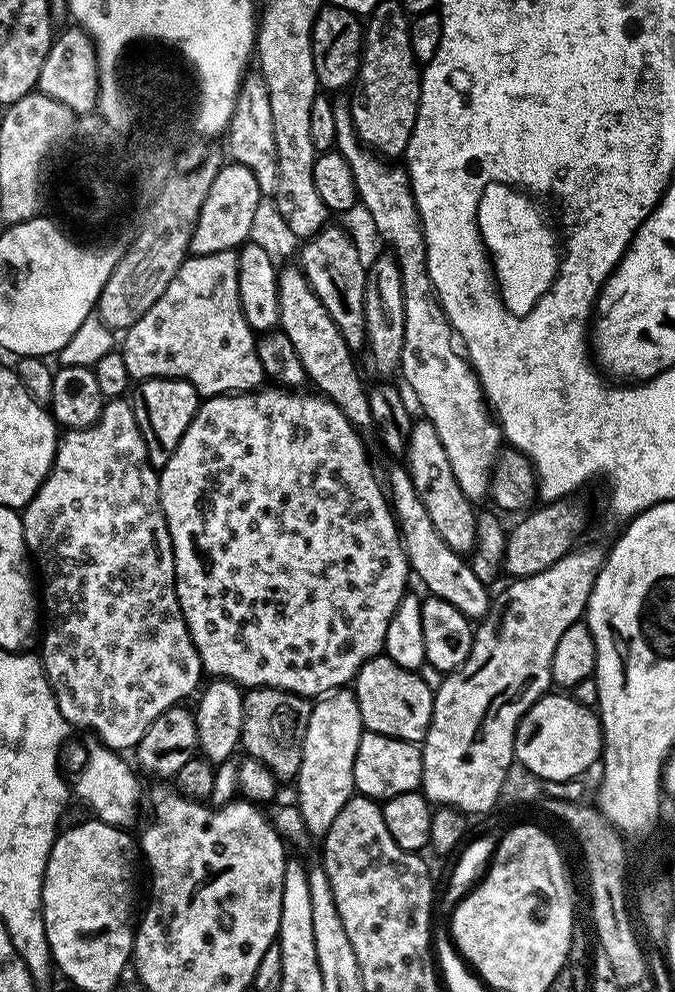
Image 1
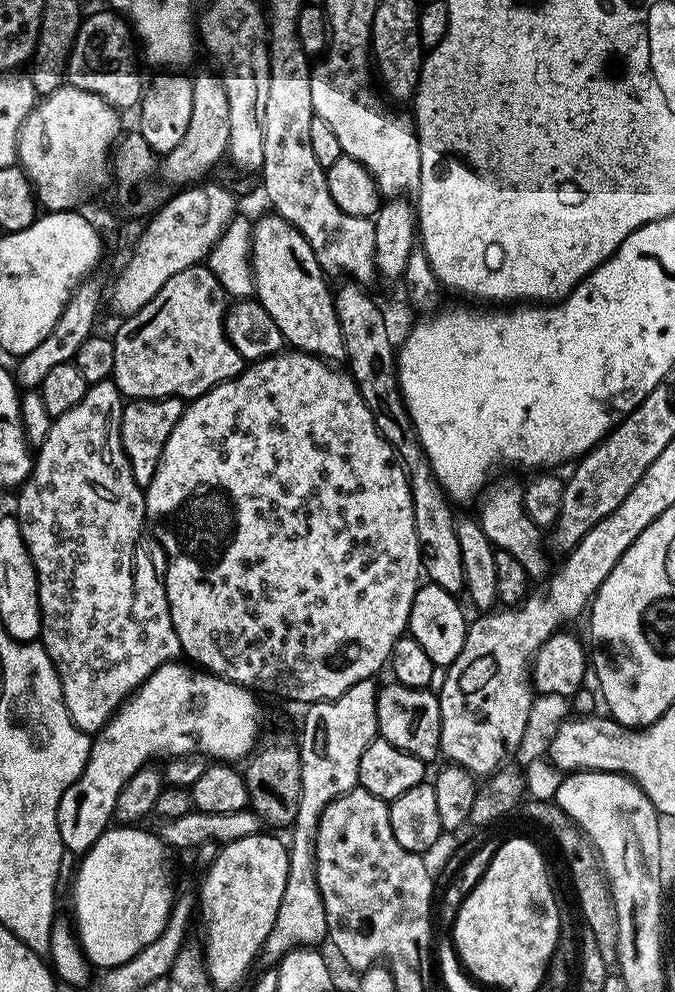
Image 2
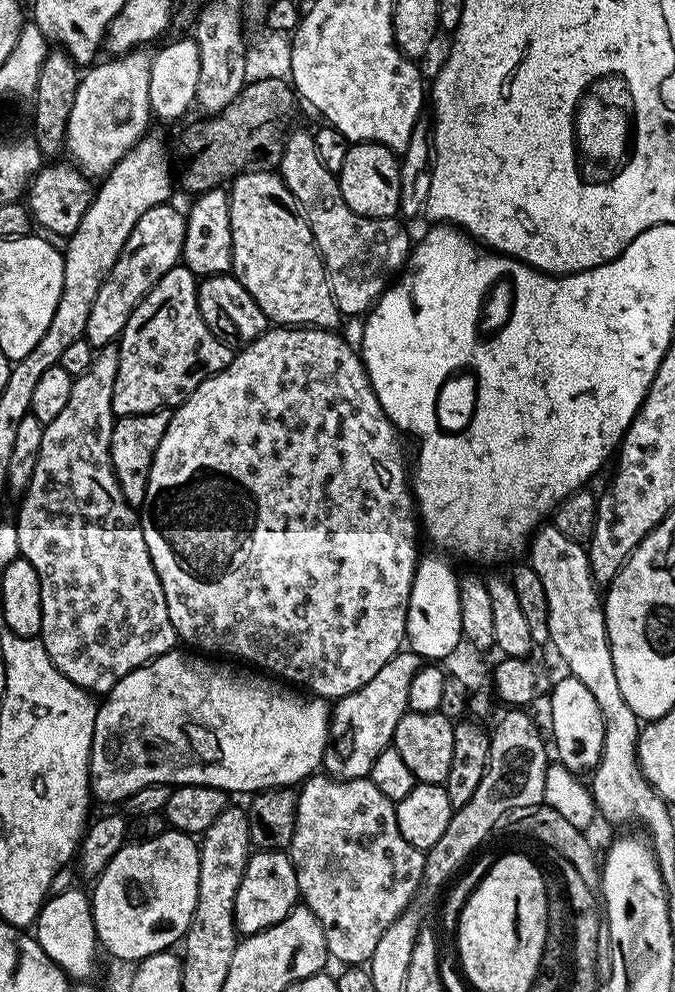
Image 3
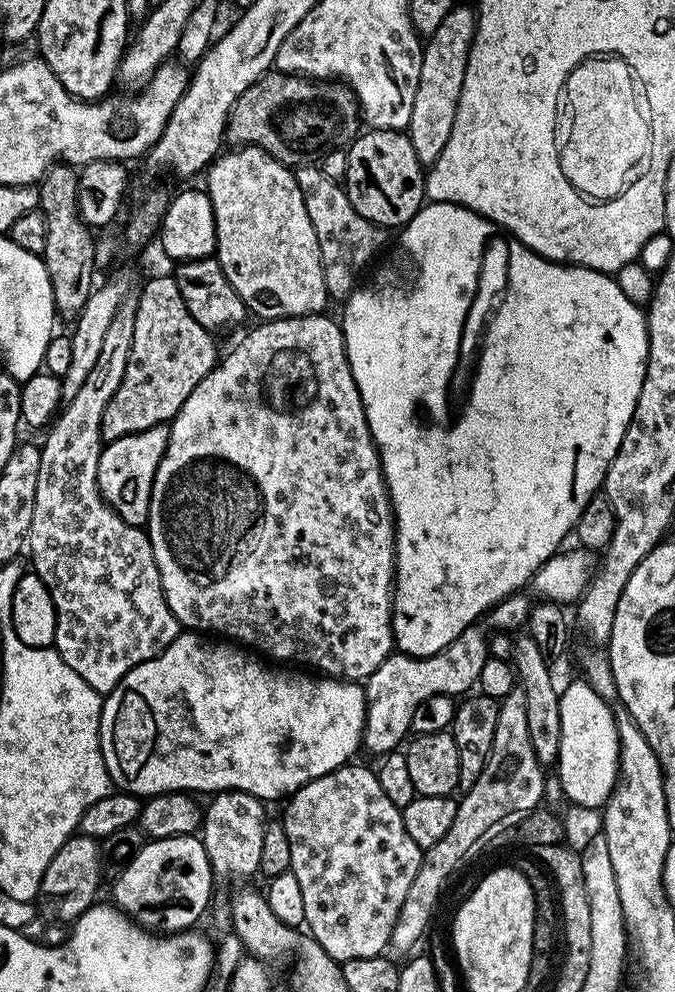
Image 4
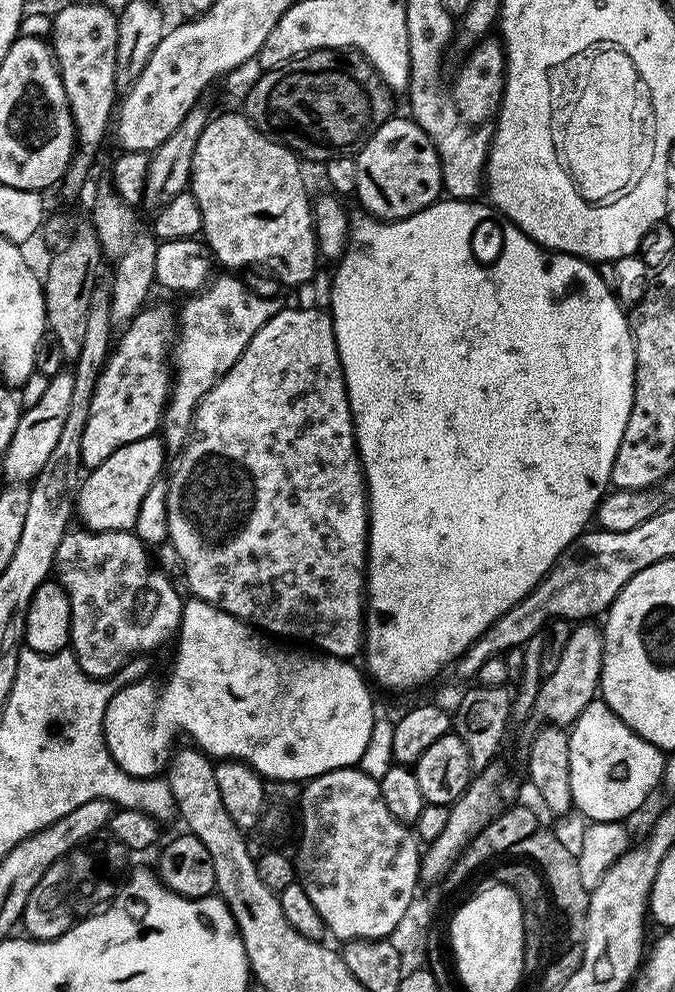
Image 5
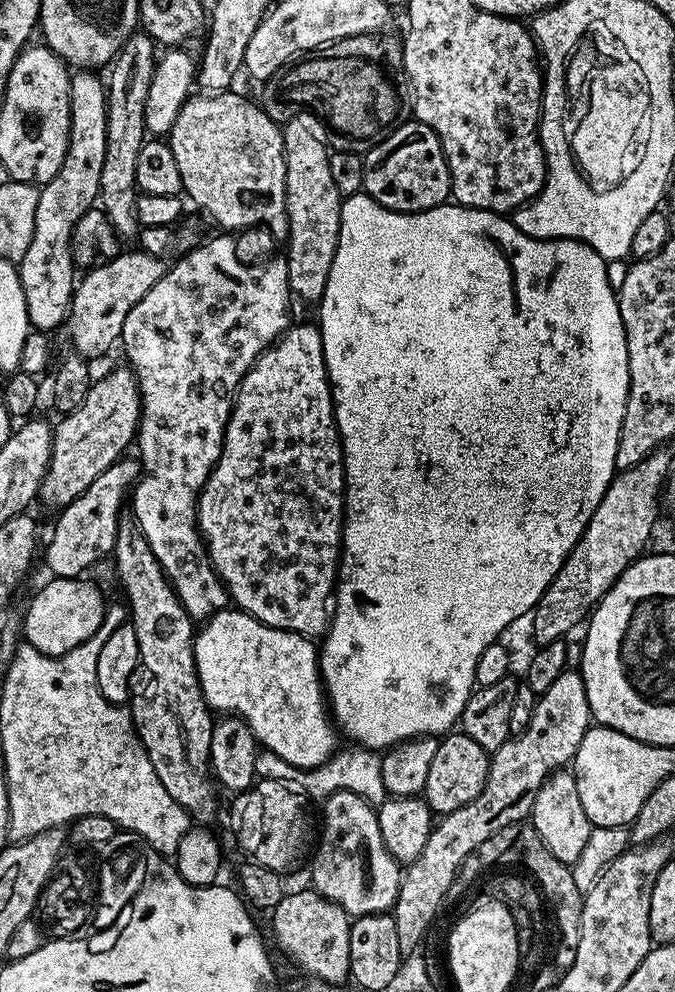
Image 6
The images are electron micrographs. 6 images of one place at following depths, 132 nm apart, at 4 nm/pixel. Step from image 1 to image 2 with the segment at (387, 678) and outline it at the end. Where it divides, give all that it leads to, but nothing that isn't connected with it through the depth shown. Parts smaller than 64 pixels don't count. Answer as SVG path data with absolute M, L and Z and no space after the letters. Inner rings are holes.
M395 682L379 689L376 697L376 722L379 735L386 742L398 746L398 750L406 750L414 758L431 762L435 756L441 755L440 735L442 734L442 718L440 717L440 701L435 691L428 688L407 688Z

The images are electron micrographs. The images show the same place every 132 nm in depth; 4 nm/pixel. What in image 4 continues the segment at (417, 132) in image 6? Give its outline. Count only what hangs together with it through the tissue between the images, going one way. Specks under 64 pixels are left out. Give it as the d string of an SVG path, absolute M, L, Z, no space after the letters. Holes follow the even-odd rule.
M364 130L348 145L348 165L342 181L350 202L362 218L385 230L403 229L426 203L425 165L421 164L407 131Z

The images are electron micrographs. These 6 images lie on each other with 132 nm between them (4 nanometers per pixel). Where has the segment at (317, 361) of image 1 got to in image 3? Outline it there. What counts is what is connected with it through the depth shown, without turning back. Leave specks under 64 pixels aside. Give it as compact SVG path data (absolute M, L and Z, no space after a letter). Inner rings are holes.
M245 170L231 181L228 192L230 234L232 235L231 275L258 302L269 321L280 326L311 326L314 328L339 329L342 323L336 309L336 298L328 284L324 263L316 251L310 226L303 215L297 214L296 199L275 171L252 172Z

